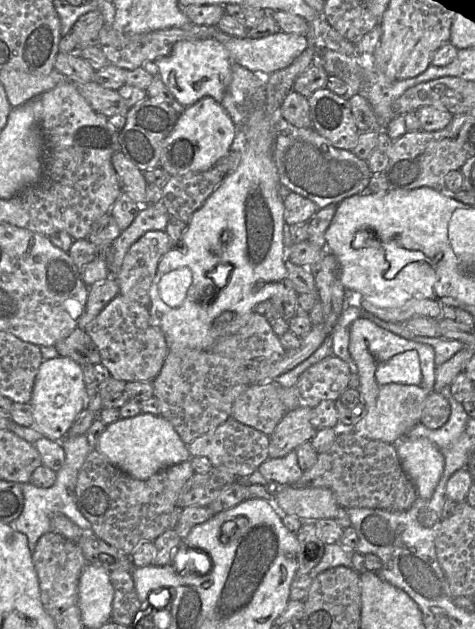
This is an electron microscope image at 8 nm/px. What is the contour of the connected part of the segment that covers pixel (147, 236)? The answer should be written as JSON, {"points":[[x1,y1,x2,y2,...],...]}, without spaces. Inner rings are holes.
{"points":[[165,230,148,231,128,250,116,275,119,294,149,308,149,291,162,256,174,245]]}

